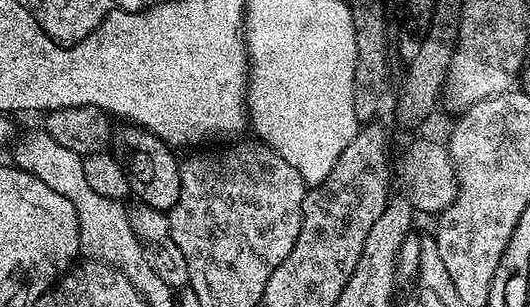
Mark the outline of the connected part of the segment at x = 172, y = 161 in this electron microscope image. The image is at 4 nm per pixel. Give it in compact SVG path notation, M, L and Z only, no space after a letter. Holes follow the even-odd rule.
M118 126L112 132L112 148L119 160L122 169L130 179L130 190L141 203L152 206L156 210L169 213L176 206L180 198L180 160L175 149L156 138L148 130L133 126ZM122 127L122 128L118 128Z

